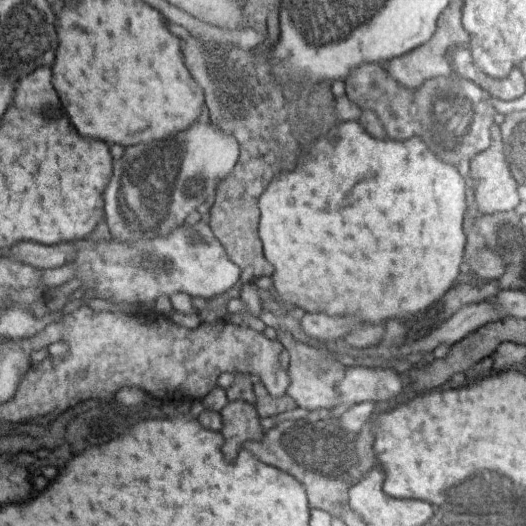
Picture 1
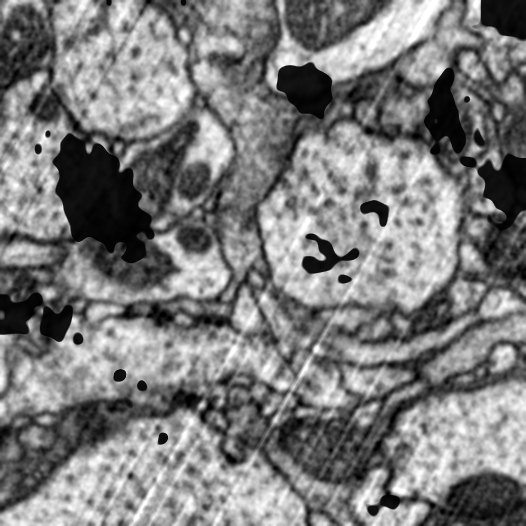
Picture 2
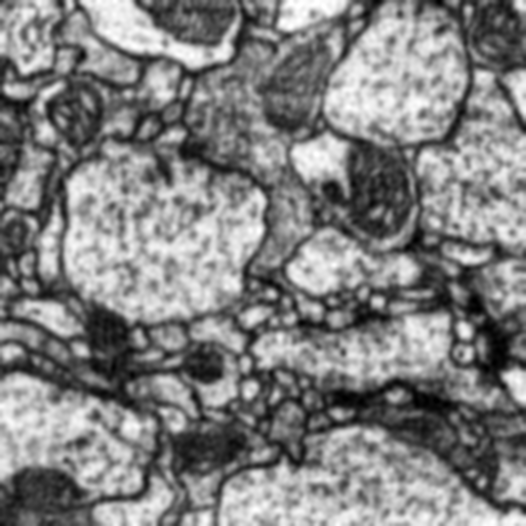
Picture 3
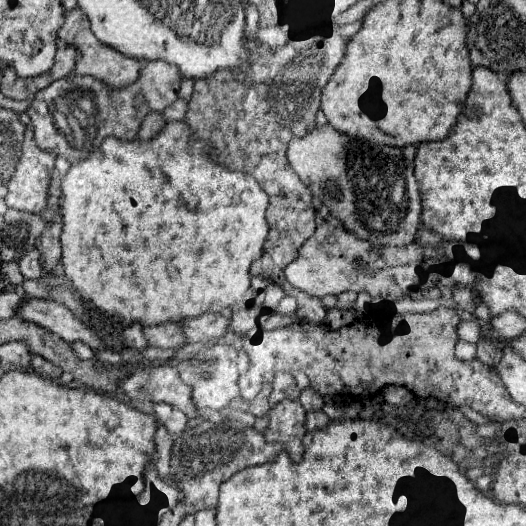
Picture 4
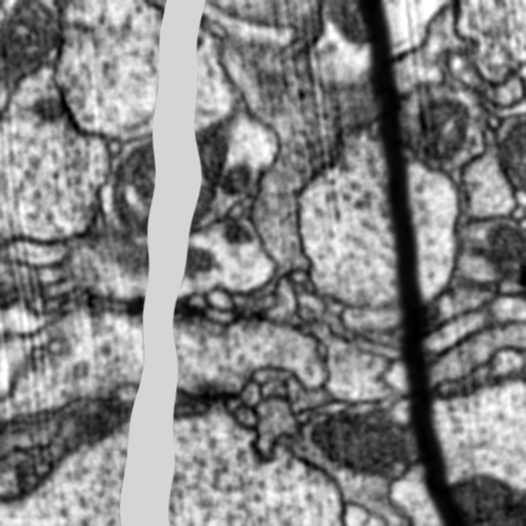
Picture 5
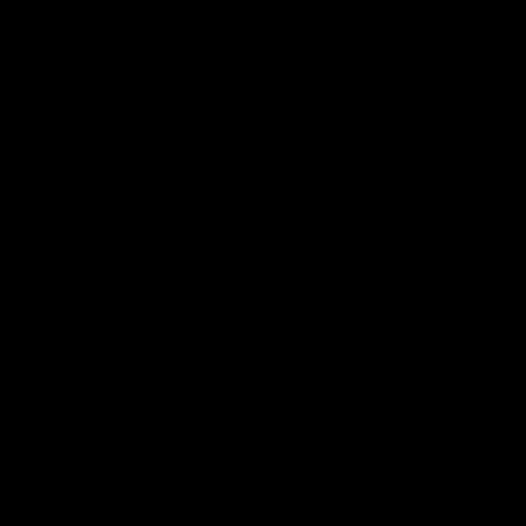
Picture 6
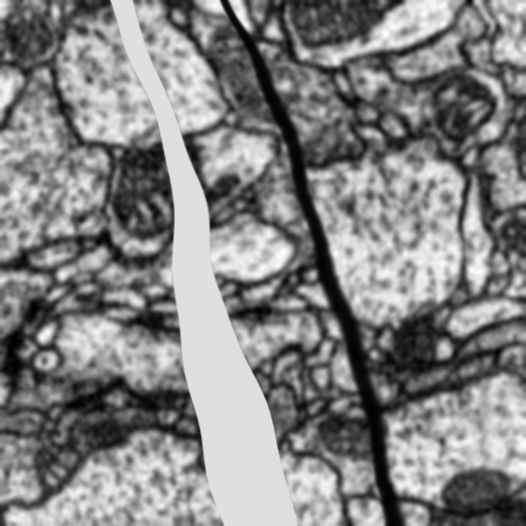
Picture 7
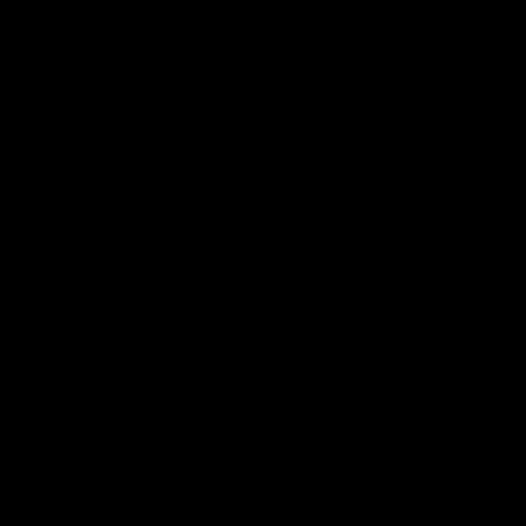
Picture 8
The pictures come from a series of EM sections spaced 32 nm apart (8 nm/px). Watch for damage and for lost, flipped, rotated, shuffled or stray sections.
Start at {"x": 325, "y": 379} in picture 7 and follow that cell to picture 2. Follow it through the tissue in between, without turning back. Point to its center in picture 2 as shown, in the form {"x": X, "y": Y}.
{"x": 127, "y": 354}

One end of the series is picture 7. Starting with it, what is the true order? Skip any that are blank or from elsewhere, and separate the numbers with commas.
7, 3, 4, 1, 5, 2

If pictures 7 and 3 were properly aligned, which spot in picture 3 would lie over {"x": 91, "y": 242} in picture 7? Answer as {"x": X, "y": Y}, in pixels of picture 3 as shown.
{"x": 427, "y": 240}

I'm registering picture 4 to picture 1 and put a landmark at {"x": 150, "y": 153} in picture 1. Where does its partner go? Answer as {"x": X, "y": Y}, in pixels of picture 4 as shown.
{"x": 375, "y": 153}

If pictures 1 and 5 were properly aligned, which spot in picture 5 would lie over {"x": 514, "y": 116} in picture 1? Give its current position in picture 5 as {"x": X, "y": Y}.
{"x": 511, "y": 120}

